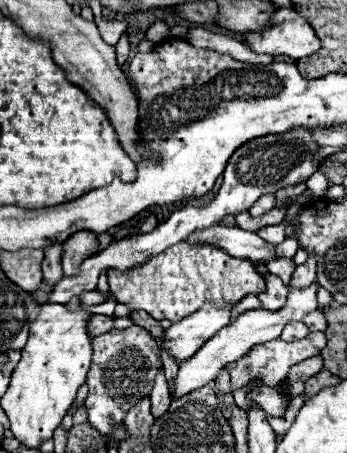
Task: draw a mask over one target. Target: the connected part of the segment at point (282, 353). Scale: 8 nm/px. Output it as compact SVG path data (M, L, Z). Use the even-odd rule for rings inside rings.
M311 332L309 336L301 338L301 340L293 340L293 342L285 342L281 338L275 338L271 342L263 342L257 344L255 348L251 348L251 352L247 356L243 356L241 360L237 360L235 364L229 364L229 376L231 376L231 392L235 388L243 388L247 382L259 378L261 384L269 384L269 386L279 386L281 382L285 382L285 376L289 372L289 368L301 360L307 360L315 354L321 354L321 350L327 344L327 336L323 332Z

